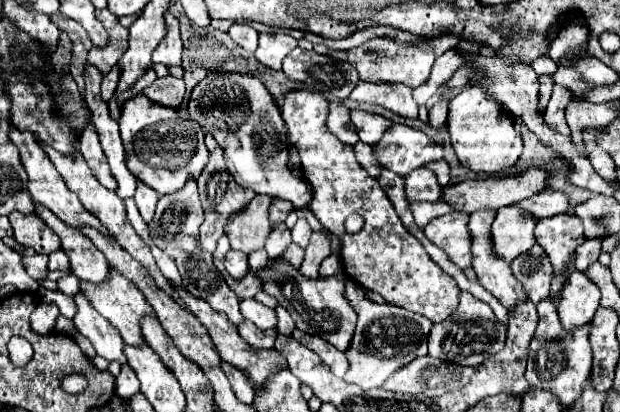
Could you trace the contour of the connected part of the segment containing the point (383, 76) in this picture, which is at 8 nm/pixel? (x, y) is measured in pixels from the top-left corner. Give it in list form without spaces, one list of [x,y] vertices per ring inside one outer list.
[[[443,35],[435,39],[425,39],[421,43],[399,43],[391,37],[373,37],[365,41],[361,47],[349,49],[341,53],[341,57],[349,63],[353,63],[361,75],[361,81],[387,81],[387,83],[405,83],[411,87],[419,87],[427,81],[431,67],[439,55],[443,55],[449,47],[455,47],[461,43],[461,35]]]

